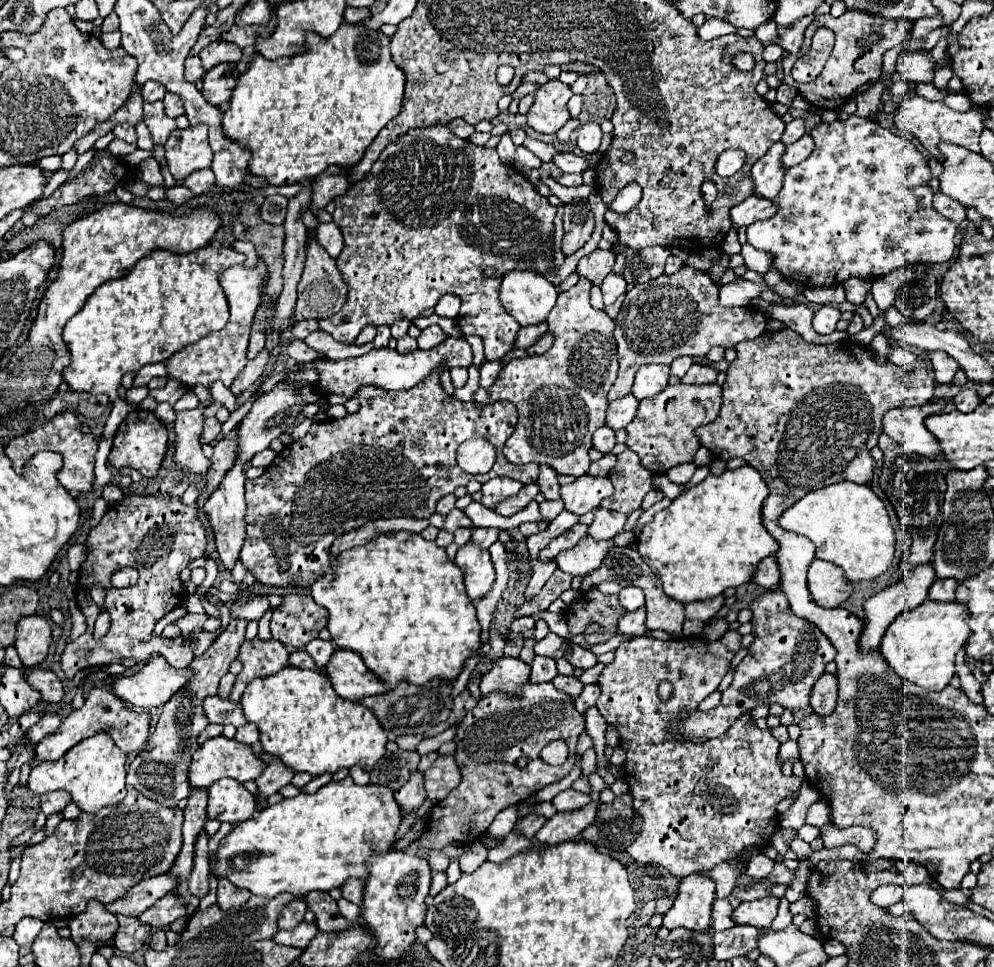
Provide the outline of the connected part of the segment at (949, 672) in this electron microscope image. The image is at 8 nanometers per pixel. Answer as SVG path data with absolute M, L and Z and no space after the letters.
M927 599L917 609L901 613L901 617L897 617L893 625L889 625L879 651L887 665L901 679L931 691L941 691L951 683L955 675L955 655L967 643L969 635L971 629L967 625L965 605L957 601L937 603Z

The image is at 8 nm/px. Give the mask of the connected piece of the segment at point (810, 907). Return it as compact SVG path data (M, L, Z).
M804 895L801 901L795 901L795 903L789 905L789 911L791 911L793 915L804 914L808 918L813 918L816 912L815 901L811 901L808 895Z

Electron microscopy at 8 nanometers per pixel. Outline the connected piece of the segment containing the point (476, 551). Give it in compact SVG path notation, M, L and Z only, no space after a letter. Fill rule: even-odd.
M469 541L463 547L459 547L455 563L465 575L465 587L469 599L473 603L479 601L495 581L495 569L489 551L483 549L479 543Z

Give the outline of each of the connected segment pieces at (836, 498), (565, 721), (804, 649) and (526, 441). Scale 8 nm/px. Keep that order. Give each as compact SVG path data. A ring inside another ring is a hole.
M841 481L817 489L791 505L779 517L779 525L785 531L809 537L815 543L815 557L839 565L853 583L879 577L887 571L895 555L897 541L887 509L867 485Z
M527 683L523 685L523 695L519 699L511 699L501 693L483 697L457 725L453 739L457 745L455 761L461 769L463 781L457 789L453 789L453 793L449 793L449 797L445 797L445 801L431 809L425 833L417 841L417 847L413 847L413 843L407 847L407 853L427 859L425 851L429 849L469 845L477 841L489 829L499 811L525 801L529 795L563 779L571 771L575 763L577 737L583 727L585 719L575 709L573 699L555 689L553 683ZM555 739L563 739L569 745L569 759L559 767L551 767L539 759L539 751ZM519 755L529 755L529 765L525 769L515 767L515 759Z
M781 589L763 593L751 603L751 625L753 625L753 643L749 645L749 653L739 663L733 683L723 691L721 703L707 711L693 711L681 723L681 735L695 737L721 737L745 711L755 709L757 705L781 705L789 711L799 711L809 707L809 693L815 681L825 673L825 665L833 661L835 647L827 637L805 619L795 617L789 607L789 601Z
M579 279L575 287L571 287L565 293L559 293L557 303L547 317L549 331L555 335L555 343L551 345L551 349L543 355L535 357L527 355L523 359L509 361L501 369L497 381L488 388L489 401L477 404L478 407L482 407L497 401L511 401L517 407L519 423L503 449L505 457L515 465L525 463L549 465L551 469L555 469L557 475L573 475L573 477L581 477L589 469L591 461L587 451L591 449L591 437L605 423L605 413L609 407L607 393L617 377L617 343L613 337L615 323L605 311L597 311L591 307L589 289L591 289L589 281Z

